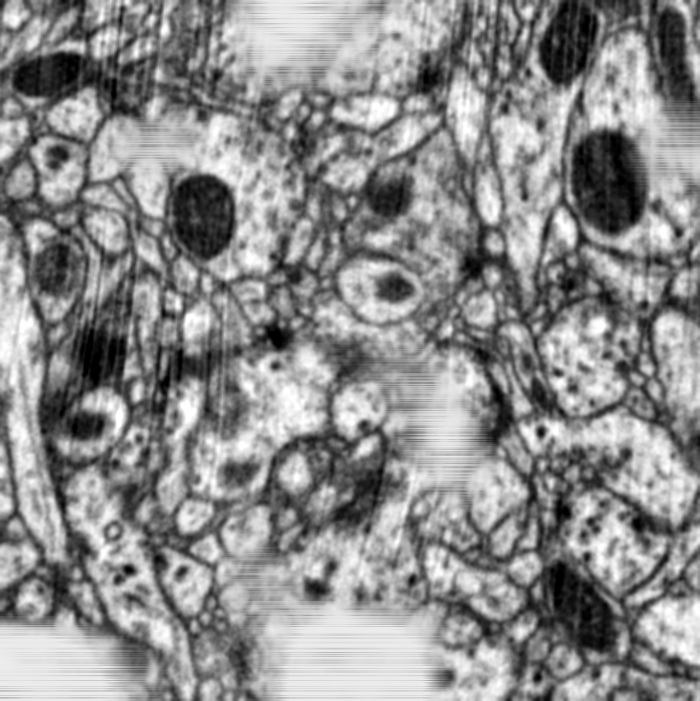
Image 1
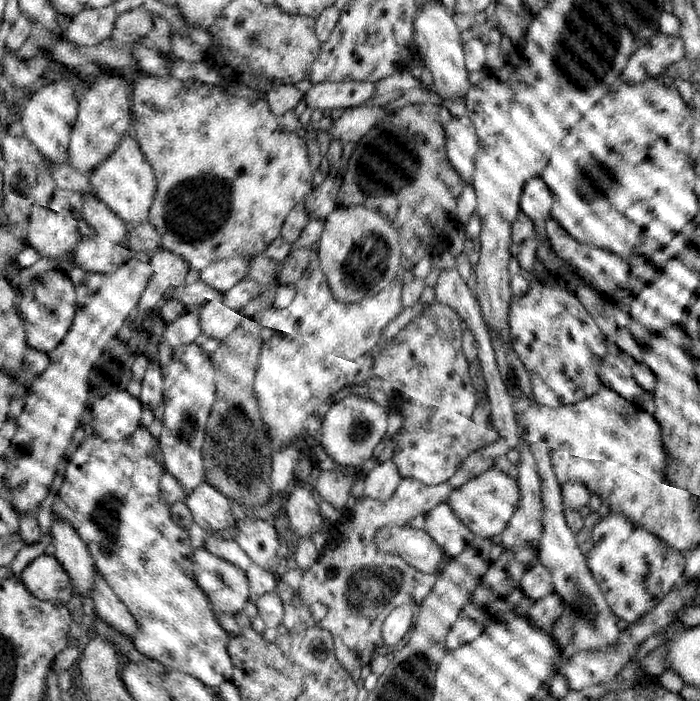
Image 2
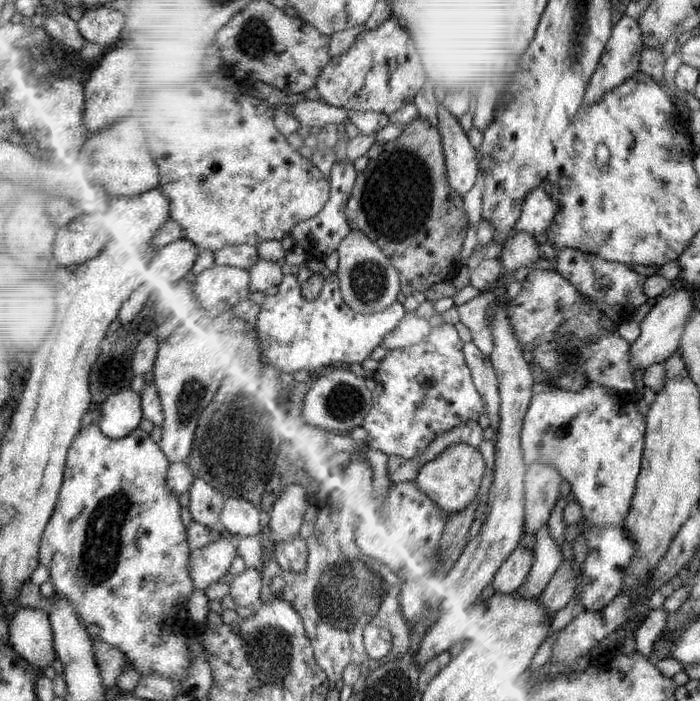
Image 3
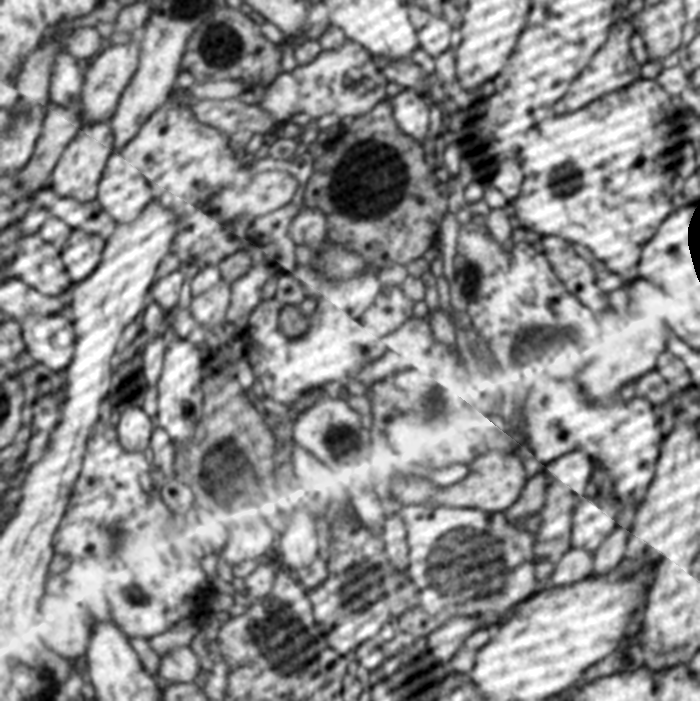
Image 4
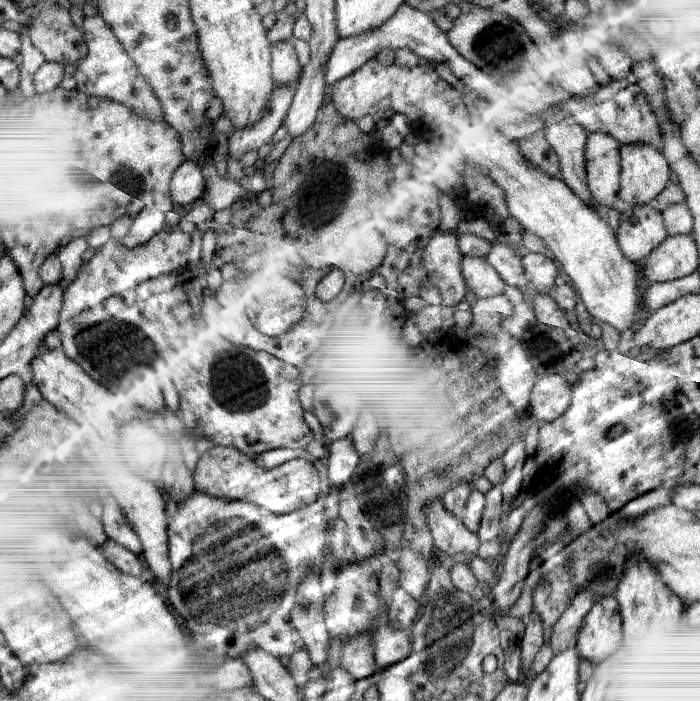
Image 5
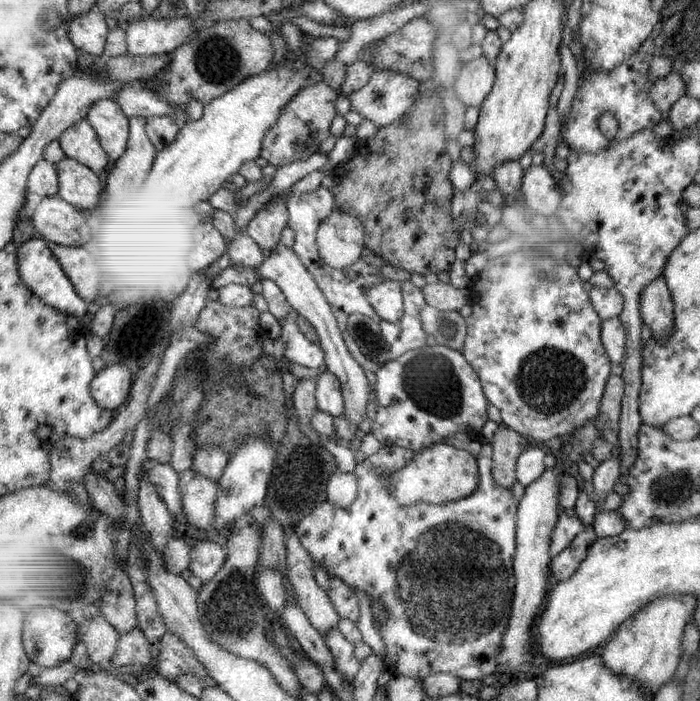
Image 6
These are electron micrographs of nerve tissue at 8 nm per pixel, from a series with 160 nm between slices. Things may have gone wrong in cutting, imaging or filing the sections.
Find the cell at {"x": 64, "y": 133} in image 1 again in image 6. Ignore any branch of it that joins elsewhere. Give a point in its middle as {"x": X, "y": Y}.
{"x": 83, "y": 144}

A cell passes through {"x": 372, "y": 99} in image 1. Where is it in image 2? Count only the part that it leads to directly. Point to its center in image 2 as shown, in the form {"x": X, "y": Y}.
{"x": 329, "y": 96}

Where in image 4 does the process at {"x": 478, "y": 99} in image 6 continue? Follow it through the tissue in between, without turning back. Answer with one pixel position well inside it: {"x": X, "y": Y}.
{"x": 434, "y": 38}

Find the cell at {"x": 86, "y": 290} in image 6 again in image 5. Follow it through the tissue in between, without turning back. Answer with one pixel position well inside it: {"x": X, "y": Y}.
{"x": 659, "y": 294}

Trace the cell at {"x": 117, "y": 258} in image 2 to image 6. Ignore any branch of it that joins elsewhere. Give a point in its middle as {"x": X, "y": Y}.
{"x": 81, "y": 185}

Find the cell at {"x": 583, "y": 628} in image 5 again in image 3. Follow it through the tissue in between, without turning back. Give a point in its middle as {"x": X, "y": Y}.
{"x": 31, "y": 632}

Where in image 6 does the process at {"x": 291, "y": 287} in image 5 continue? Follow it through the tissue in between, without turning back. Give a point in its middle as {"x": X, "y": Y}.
{"x": 386, "y": 298}

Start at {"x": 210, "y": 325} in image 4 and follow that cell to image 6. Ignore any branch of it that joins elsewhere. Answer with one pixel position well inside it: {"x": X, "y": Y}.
{"x": 247, "y": 253}

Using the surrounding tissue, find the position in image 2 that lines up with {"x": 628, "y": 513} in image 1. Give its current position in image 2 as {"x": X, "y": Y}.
{"x": 649, "y": 526}

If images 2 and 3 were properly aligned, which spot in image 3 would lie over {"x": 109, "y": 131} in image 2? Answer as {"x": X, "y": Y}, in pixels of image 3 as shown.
{"x": 114, "y": 124}

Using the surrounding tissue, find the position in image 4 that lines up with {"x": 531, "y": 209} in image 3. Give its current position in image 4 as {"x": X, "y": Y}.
{"x": 510, "y": 191}

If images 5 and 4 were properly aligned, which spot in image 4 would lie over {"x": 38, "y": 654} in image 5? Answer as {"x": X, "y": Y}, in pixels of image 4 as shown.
{"x": 668, "y": 671}

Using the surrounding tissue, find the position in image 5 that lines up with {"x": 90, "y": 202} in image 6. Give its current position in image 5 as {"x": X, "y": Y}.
{"x": 637, "y": 243}

